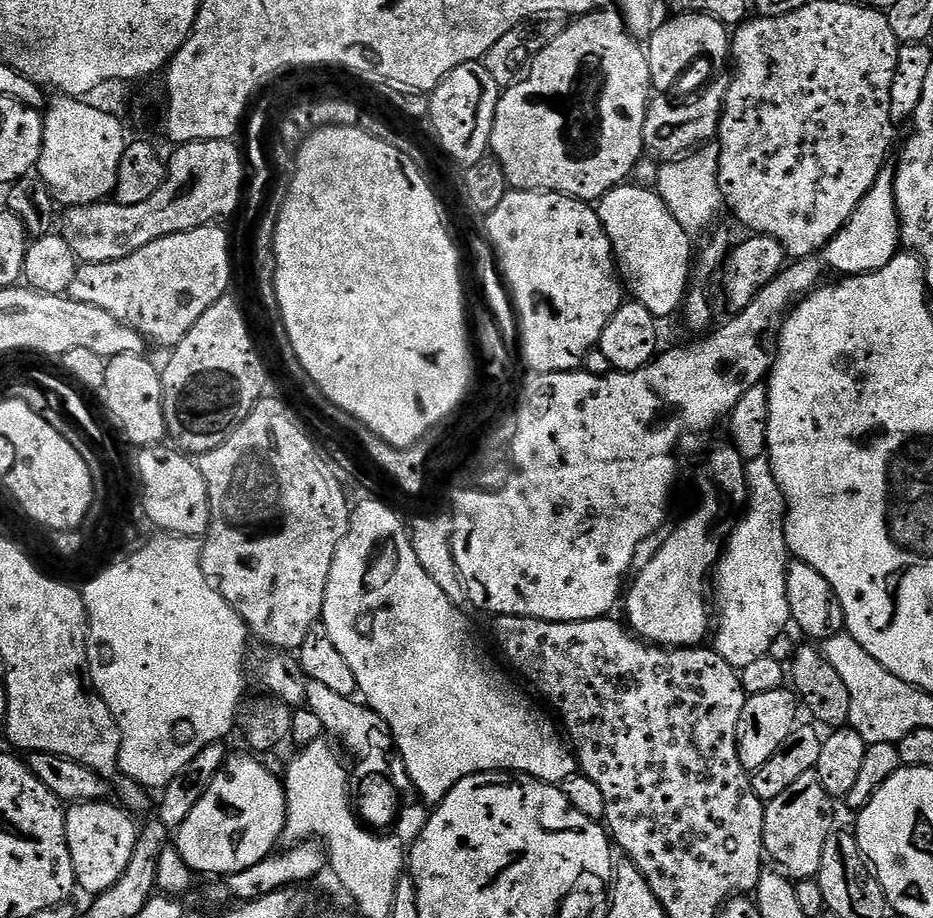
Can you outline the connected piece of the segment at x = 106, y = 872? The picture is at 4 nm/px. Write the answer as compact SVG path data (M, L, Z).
M116 802L73 804L67 809L66 842L81 893L89 892L89 897L95 898L122 878L126 866L130 866L138 835L138 824L131 819L135 820Z

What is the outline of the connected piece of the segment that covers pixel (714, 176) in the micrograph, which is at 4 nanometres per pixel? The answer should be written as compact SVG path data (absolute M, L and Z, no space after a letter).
M712 150L709 156L696 155L688 154L683 158L661 163L654 187L666 202L670 214L678 218L678 226L682 226L682 230L686 230L693 238L699 237L699 232L706 231L715 222L720 208L722 212L720 187L718 186L719 151Z

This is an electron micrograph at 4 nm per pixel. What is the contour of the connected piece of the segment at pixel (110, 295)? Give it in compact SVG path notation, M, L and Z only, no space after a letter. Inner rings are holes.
M209 226L207 228L195 228L189 232L170 234L166 238L158 238L158 242L150 242L150 246L138 250L138 254L130 254L130 258L122 258L118 262L106 262L105 264L81 263L76 273L76 284L78 289L80 288L80 292L78 292L79 300L106 310L106 314L114 314L114 318L118 318L123 324L129 324L134 331L141 332L151 343L153 340L154 343L161 344L165 350L175 348L178 342L182 342L182 338L186 338L190 326L194 326L194 322L198 322L198 318L202 318L202 314L206 314L206 310L210 310L210 306L214 306L214 302L225 299L229 295L228 287L232 284L232 248L228 245L227 234L220 228L223 227Z

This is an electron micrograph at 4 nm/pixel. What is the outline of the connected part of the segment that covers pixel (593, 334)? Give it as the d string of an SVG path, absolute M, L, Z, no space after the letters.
M509 190L505 198L499 203L498 208L486 217L487 243L496 241L496 247L500 248L501 259L504 259L505 271L516 290L519 300L521 316L524 320L525 348L528 349L528 361L533 373L549 372L551 368L557 368L559 372L575 372L585 363L588 353L599 345L602 332L606 330L606 324L610 318L625 303L626 292L622 287L622 281L618 275L616 258L612 254L612 243L606 234L606 230L600 221L600 213L591 203L583 200L575 200L573 196L564 196L561 192L522 192Z

